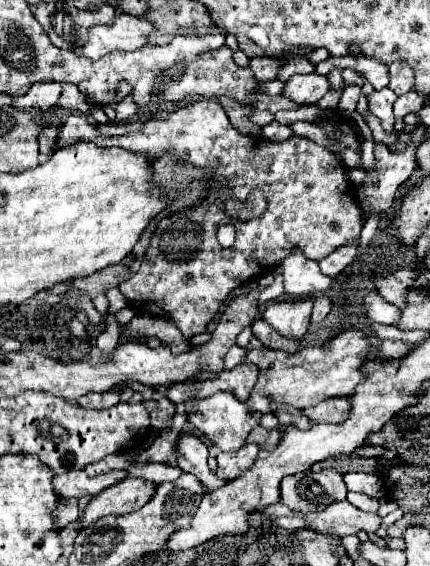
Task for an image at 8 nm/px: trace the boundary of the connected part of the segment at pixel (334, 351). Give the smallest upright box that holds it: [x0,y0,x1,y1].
[244,329,370,413]

